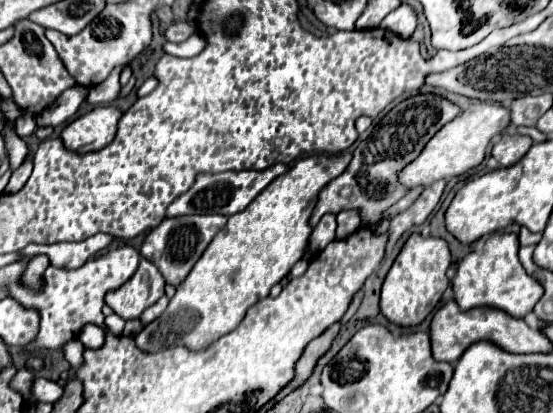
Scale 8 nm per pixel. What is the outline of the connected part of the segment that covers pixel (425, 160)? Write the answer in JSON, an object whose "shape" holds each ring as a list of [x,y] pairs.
{"shape":[[[474,102],[470,108],[466,108],[462,114],[458,114],[452,122],[448,122],[422,150],[422,154],[408,164],[404,170],[398,172],[402,178],[402,184],[406,188],[414,186],[430,186],[442,178],[454,178],[462,176],[468,170],[476,168],[486,154],[488,144],[494,136],[500,136],[510,126],[510,108],[498,106],[498,104],[486,104],[486,102]]]}

